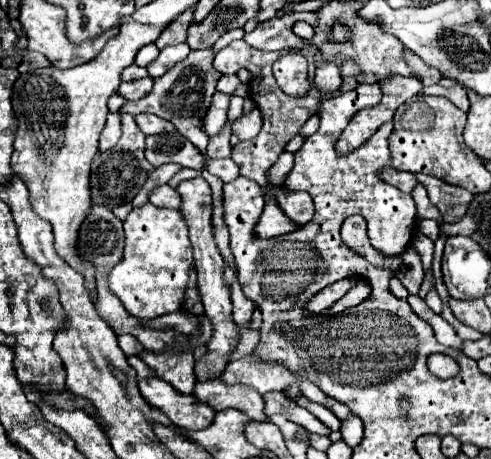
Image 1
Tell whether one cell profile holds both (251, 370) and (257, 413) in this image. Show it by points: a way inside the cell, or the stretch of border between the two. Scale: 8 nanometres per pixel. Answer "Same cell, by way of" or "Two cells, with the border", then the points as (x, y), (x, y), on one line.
Two cells, with the border (220, 378), (226, 385), (252, 386), (252, 389), (256, 389), (256, 391), (258, 391), (258, 393), (260, 393), (261, 396), (263, 396)

